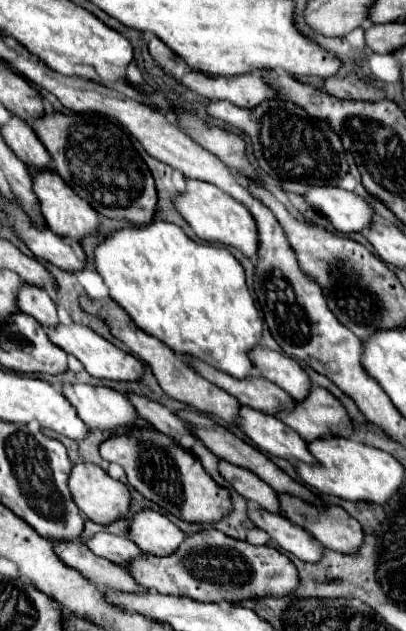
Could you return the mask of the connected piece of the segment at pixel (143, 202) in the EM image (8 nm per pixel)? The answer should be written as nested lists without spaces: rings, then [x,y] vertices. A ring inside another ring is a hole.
[[[54,111],[50,115],[36,119],[32,129],[36,131],[38,139],[48,149],[48,153],[54,161],[54,169],[60,173],[60,177],[64,177],[68,187],[72,187],[72,191],[76,191],[84,201],[88,201],[100,215],[110,217],[110,219],[124,219],[134,225],[146,225],[152,221],[154,207],[156,207],[154,179],[152,179],[146,163],[142,161],[140,153],[132,145],[130,133],[118,121],[114,123],[110,117],[106,117],[102,113],[76,113],[70,117],[70,115]]]

